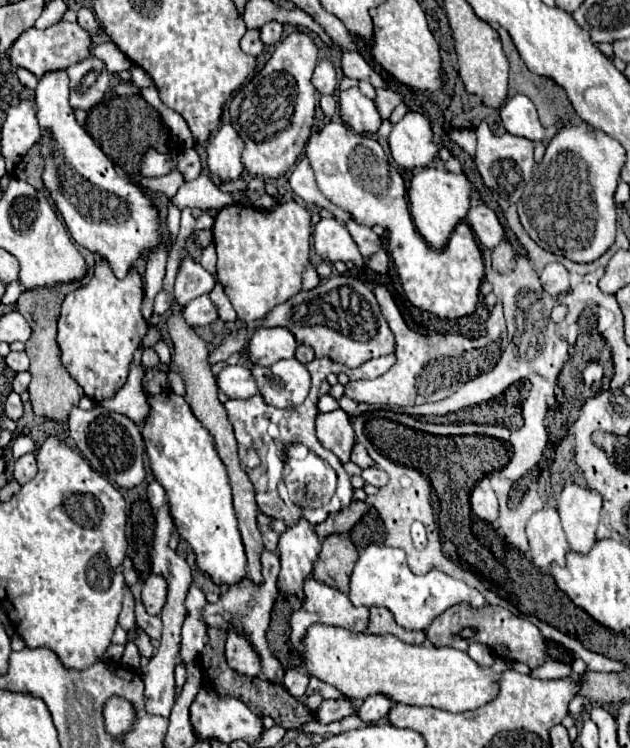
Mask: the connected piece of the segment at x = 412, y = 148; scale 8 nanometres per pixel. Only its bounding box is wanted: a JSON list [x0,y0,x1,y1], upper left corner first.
[389,112,439,168]

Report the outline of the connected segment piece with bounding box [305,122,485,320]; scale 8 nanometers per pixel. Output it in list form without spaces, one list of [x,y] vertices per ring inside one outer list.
[[[329,122],[321,132],[313,132],[305,154],[315,170],[317,186],[327,200],[349,212],[359,224],[381,224],[389,230],[389,254],[413,306],[449,320],[475,312],[485,268],[481,250],[473,240],[467,222],[457,224],[457,230],[451,232],[449,242],[441,250],[431,250],[415,230],[407,208],[405,182],[397,168],[387,162],[387,156],[375,138],[355,134],[343,122]]]

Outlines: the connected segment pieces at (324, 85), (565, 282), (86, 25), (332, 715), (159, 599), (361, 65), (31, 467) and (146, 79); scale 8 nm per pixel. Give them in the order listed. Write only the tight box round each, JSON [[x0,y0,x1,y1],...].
[[313,60,337,94],[541,262,571,296],[77,8,99,36],[317,700,353,724],[141,574,167,615],[343,54,389,88],[13,454,37,484],[131,64,153,88]]

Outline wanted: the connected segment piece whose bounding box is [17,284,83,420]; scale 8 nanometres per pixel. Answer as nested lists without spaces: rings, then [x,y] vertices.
[[[53,284],[39,290],[25,290],[17,300],[17,310],[27,318],[27,322],[33,328],[29,342],[25,343],[25,352],[31,358],[31,368],[28,371],[33,376],[28,386],[28,393],[31,396],[35,414],[47,416],[53,420],[65,420],[69,416],[69,410],[83,396],[83,388],[73,380],[73,376],[61,364],[61,354],[57,346],[57,320],[59,320],[59,310],[61,310],[65,292],[47,290],[47,288],[67,288],[67,284]]]

